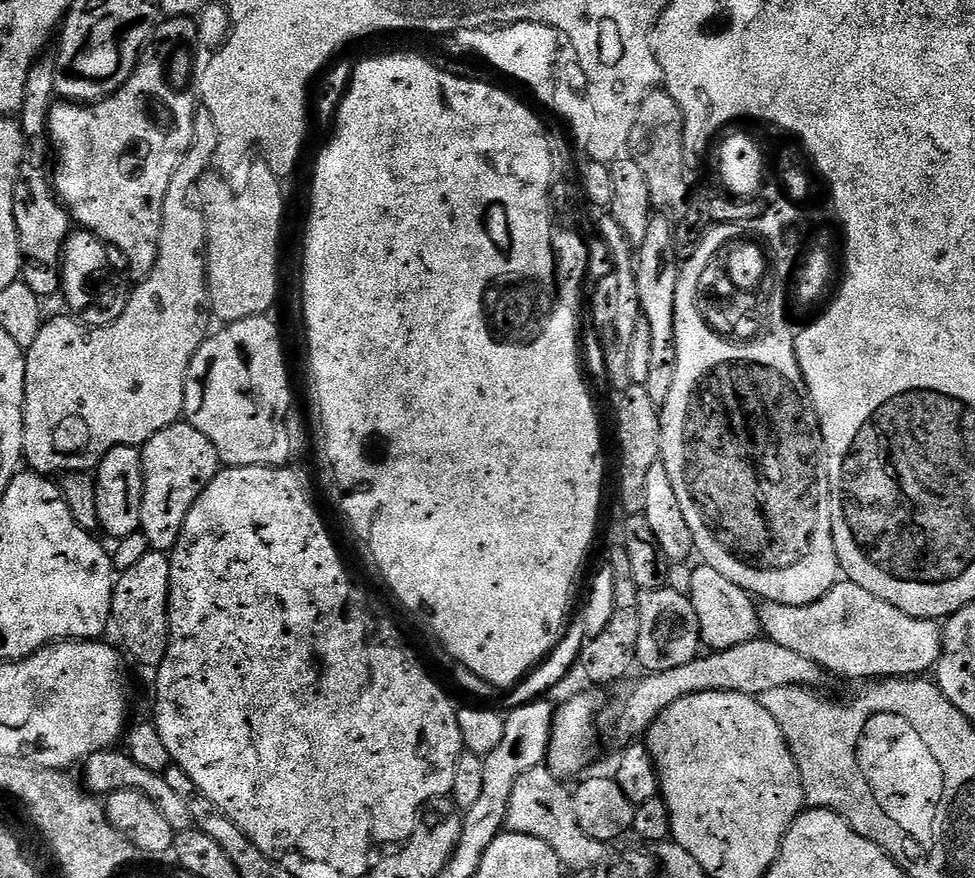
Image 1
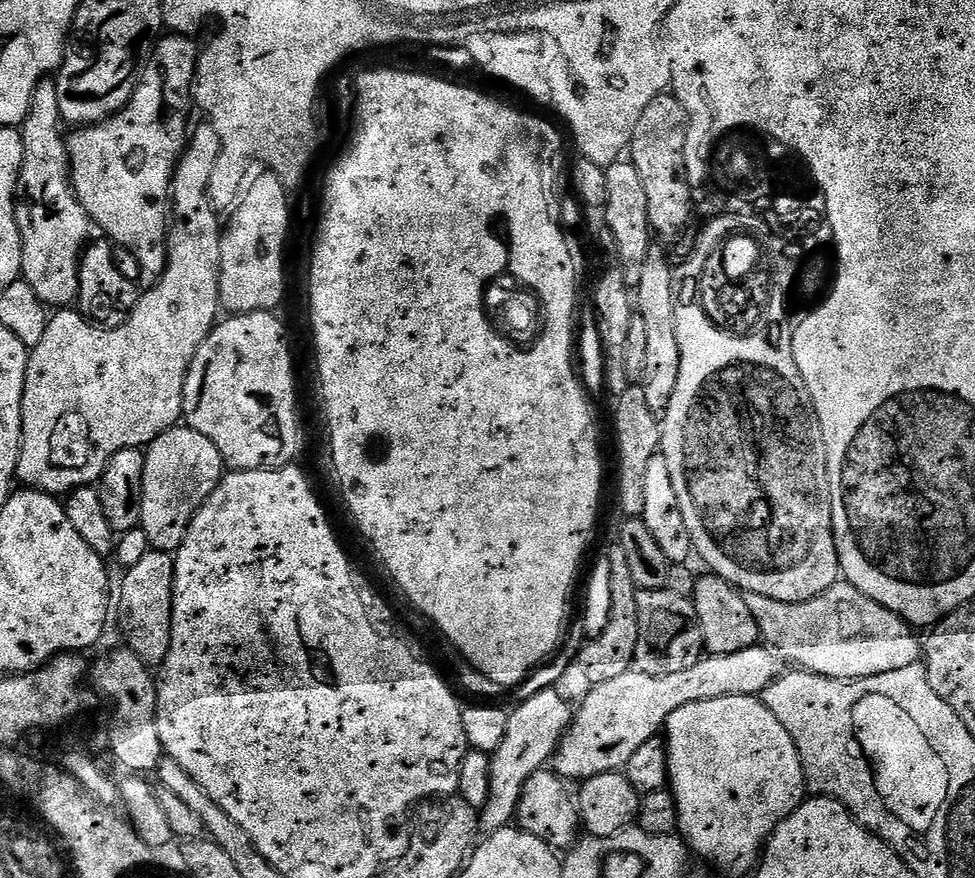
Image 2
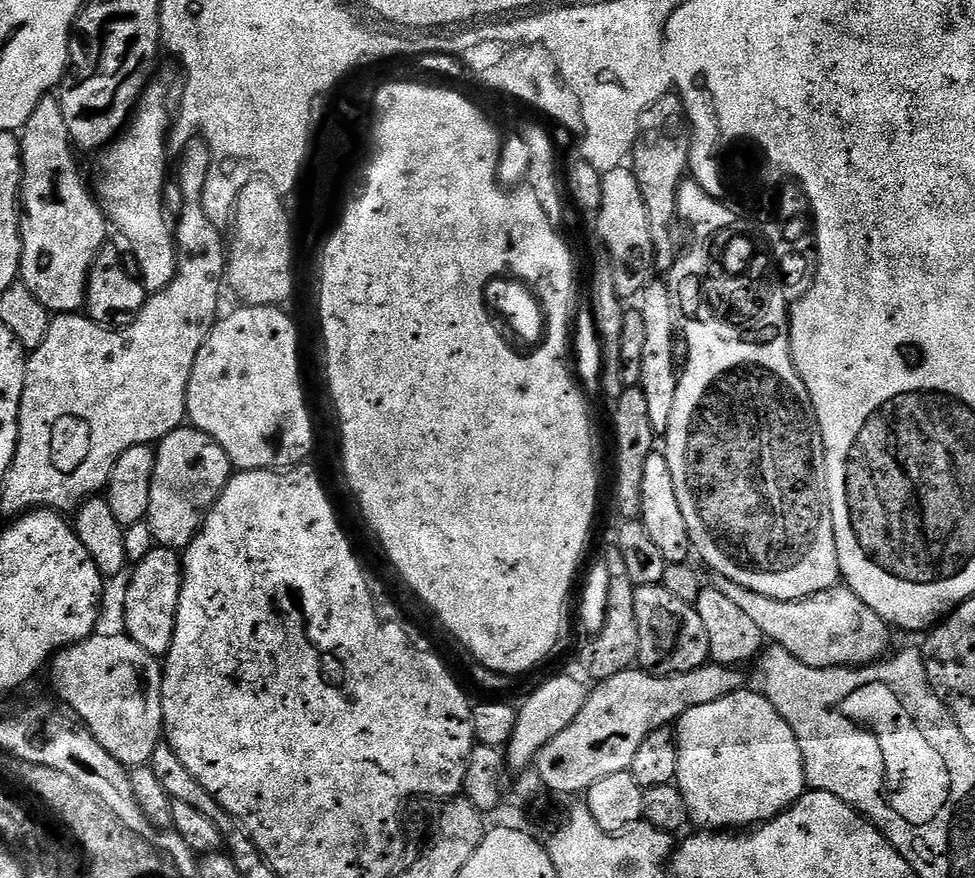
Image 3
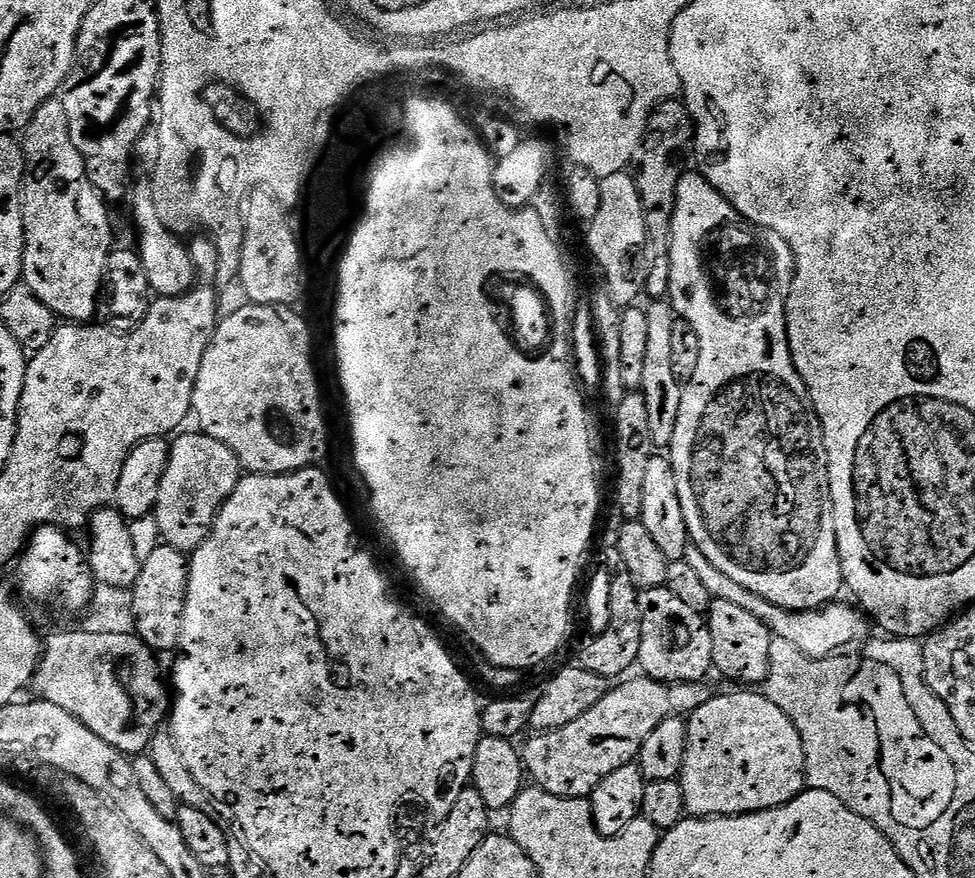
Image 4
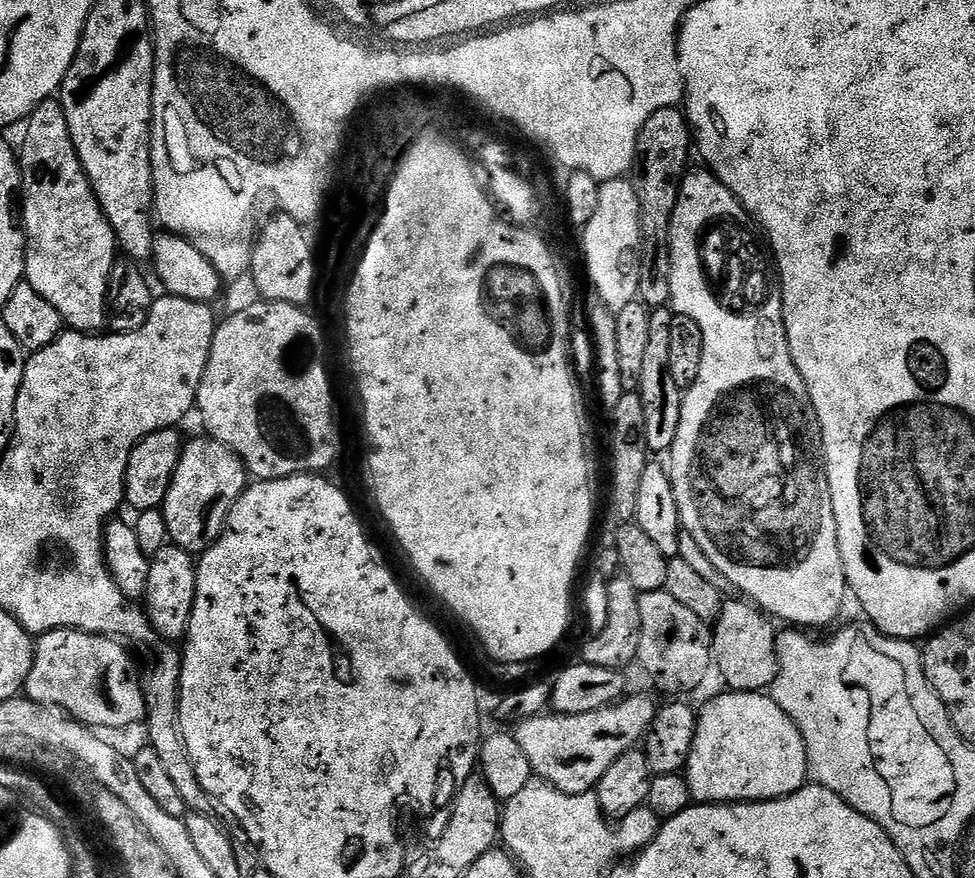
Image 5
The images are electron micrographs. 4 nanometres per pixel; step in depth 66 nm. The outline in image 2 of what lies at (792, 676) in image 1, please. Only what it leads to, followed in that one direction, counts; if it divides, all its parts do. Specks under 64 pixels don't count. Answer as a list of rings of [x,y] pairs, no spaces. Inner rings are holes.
[[[757,642],[732,654],[705,654],[694,666],[678,670],[676,674],[655,676],[633,670],[611,682],[591,685],[556,748],[554,771],[568,782],[583,782],[598,774],[619,772],[642,742],[650,742],[650,738],[661,735],[674,710],[710,698],[759,697],[785,668],[780,653]]]

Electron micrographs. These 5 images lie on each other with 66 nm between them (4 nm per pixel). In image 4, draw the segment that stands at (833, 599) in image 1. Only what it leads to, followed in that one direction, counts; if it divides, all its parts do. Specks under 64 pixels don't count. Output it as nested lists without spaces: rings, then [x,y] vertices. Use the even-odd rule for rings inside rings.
[[[690,546],[686,550],[683,560],[697,572],[700,580],[706,585],[706,590],[712,600],[734,602],[734,606],[742,606],[742,610],[749,611],[750,614],[754,614],[754,618],[763,622],[773,636],[794,642],[798,646],[798,650],[802,650],[807,656],[813,656],[819,660],[823,656],[835,656],[851,649],[848,648],[851,644],[859,645],[869,635],[869,633],[867,634],[868,624],[870,625],[869,617],[859,607],[851,608],[848,604],[833,602],[824,605],[823,608],[809,608],[806,612],[792,612],[789,608],[780,608],[776,604],[770,603],[769,600],[763,600],[761,596],[754,594],[754,590],[746,590],[746,586],[734,582],[734,578],[722,574],[722,570],[718,570],[718,566],[714,566],[714,562],[710,562],[710,558],[706,558],[706,554],[702,554],[702,550],[698,550],[695,546]]]

